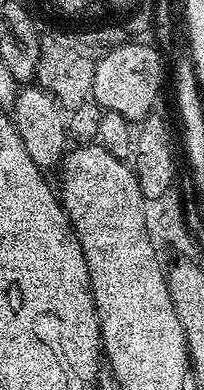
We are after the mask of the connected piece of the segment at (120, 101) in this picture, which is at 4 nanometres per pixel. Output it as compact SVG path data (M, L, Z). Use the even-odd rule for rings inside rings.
M150 43L123 45L117 50L102 53L95 61L91 100L100 108L121 114L121 118L141 122L152 115L155 99L163 88L164 57Z

